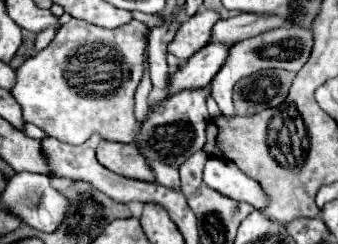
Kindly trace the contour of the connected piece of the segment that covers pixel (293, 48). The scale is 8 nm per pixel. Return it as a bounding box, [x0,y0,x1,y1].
[210,28,312,114]

